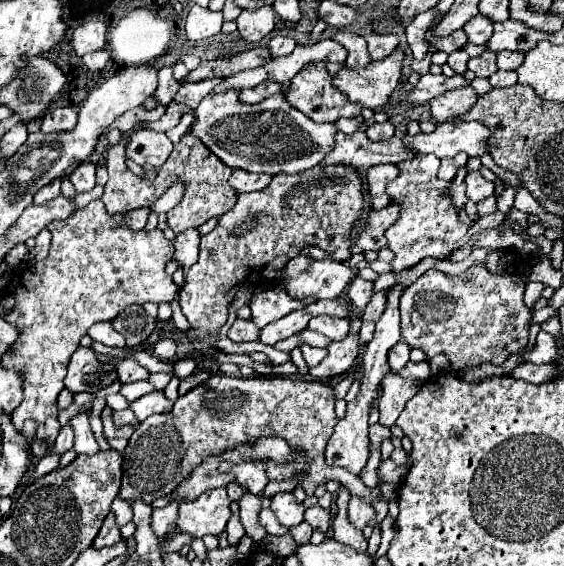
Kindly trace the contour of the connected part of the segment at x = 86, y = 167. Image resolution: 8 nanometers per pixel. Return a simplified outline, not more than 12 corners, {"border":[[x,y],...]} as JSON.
{"border":[[84,161],[70,175],[76,191],[96,185],[94,163]]}

